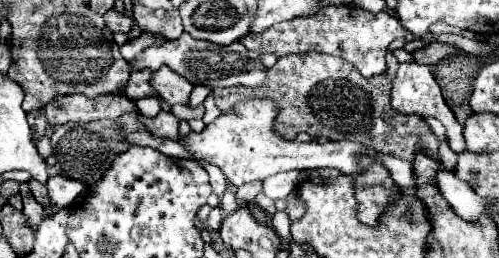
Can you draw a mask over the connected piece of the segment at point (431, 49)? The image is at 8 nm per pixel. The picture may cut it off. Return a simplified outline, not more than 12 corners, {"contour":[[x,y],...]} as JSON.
{"contour":[[432,42],[414,52],[420,64],[438,64],[456,50],[450,44]]}

